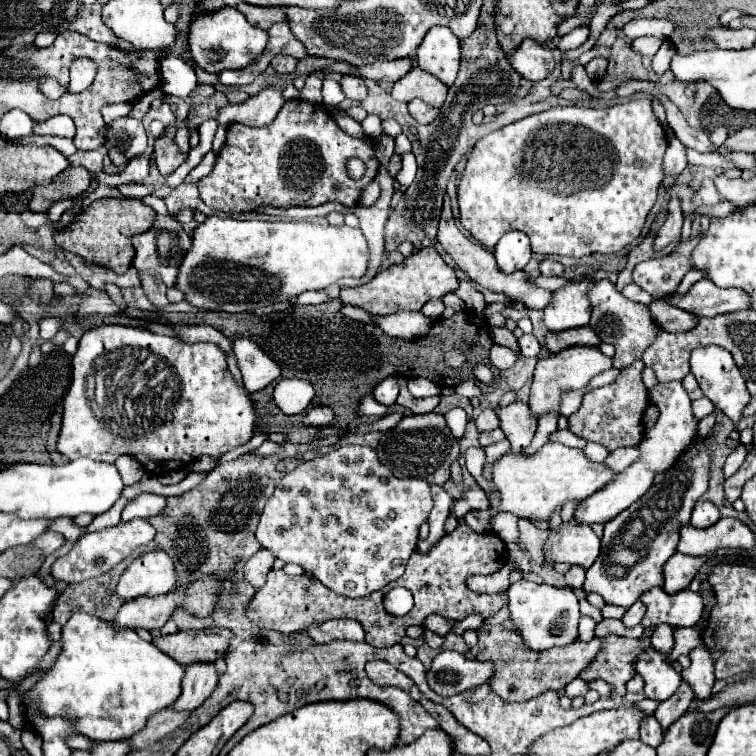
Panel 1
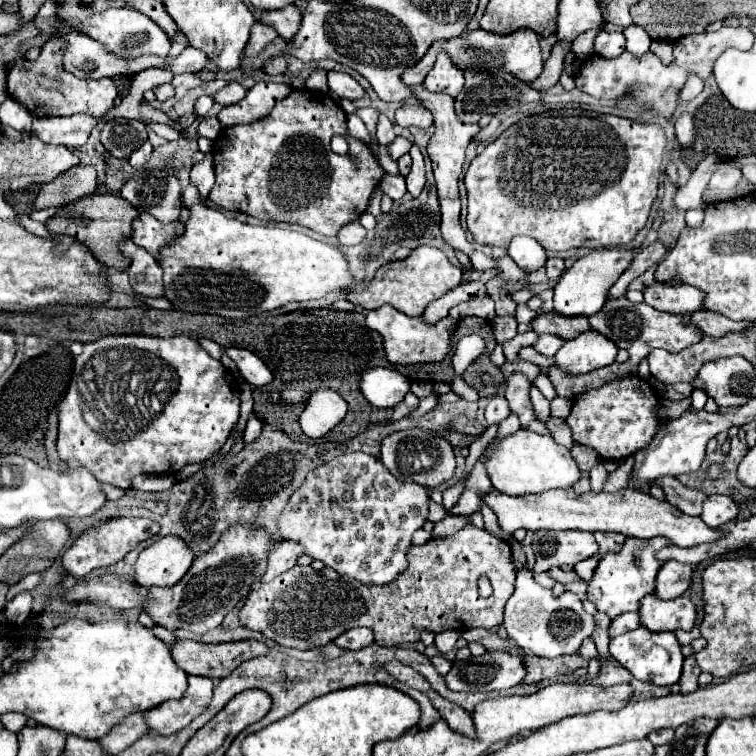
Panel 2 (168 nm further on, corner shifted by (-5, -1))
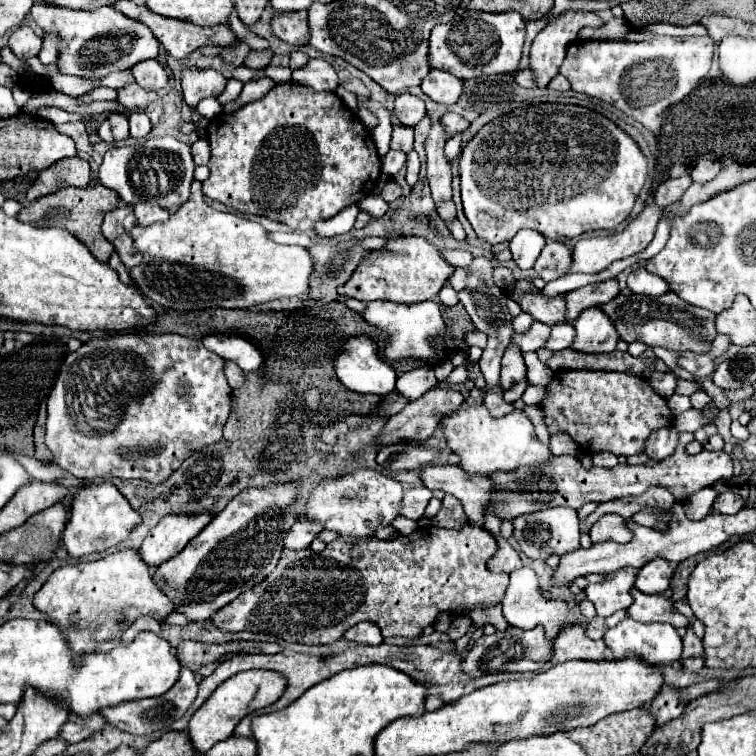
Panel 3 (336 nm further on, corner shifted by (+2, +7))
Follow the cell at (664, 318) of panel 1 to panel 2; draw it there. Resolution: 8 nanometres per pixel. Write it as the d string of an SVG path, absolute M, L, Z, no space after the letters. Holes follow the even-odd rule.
M697 310L691 314L693 324L697 324L697 328L705 334L705 336L713 336L713 338L721 338L729 332L743 332L745 328L749 328L749 324L753 324L751 320L729 320L717 312L705 312L705 310Z

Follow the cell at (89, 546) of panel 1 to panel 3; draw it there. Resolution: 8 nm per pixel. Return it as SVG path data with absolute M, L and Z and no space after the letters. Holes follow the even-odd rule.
M98 484L84 488L76 494L70 510L70 520L66 524L62 542L66 552L72 558L88 556L94 552L104 552L128 538L128 534L142 522L138 510L130 506L130 502L118 492L114 484Z

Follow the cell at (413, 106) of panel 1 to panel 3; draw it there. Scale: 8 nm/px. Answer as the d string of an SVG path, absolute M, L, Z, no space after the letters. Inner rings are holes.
M400 94L394 102L394 114L402 122L402 126L416 126L424 116L424 102L414 94Z

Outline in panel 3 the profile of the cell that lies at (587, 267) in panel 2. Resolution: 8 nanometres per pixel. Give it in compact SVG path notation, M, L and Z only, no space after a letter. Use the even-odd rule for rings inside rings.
M648 202L646 208L640 212L640 216L636 220L632 220L622 232L616 232L614 236L598 236L598 238L578 240L574 250L572 250L572 266L570 266L568 274L600 274L612 262L624 260L628 256L634 256L634 254L642 252L654 238L654 228L660 220L660 214L662 214L662 206L658 206L654 202Z

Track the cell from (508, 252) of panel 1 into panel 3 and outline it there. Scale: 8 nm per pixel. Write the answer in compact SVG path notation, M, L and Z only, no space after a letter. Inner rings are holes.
M520 230L512 240L510 240L510 252L512 260L522 268L528 270L534 266L540 250L544 248L546 240L540 232L536 230Z

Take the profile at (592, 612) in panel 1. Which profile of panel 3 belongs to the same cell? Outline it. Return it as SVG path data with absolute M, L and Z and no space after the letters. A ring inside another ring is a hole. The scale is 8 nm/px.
M624 618L618 626L610 628L604 634L604 644L614 652L614 658L624 658L626 654L634 654L650 666L666 666L674 660L680 660L682 654L682 638L676 634L670 624L640 624L632 618Z

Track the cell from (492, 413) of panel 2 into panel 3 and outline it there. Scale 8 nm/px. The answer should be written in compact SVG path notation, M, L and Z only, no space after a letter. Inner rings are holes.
M478 256L478 258L474 258L474 262L468 270L462 270L462 268L454 270L454 274L450 278L450 286L454 290L458 290L460 302L464 304L466 312L470 314L474 326L480 332L488 334L488 346L484 348L484 354L478 364L486 378L488 388L498 388L500 386L500 360L502 360L502 354L508 348L508 342L512 336L512 318L506 308L506 294L492 282L492 270L494 270L494 262Z

